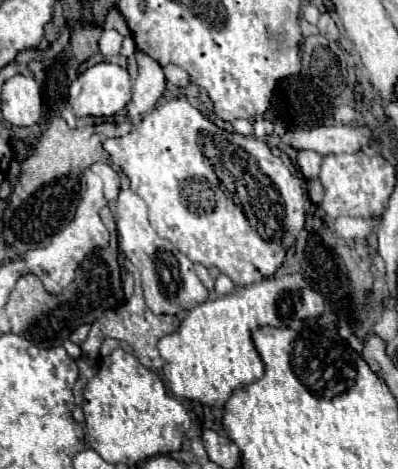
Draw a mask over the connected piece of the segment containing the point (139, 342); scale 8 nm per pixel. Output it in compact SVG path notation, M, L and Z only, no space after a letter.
M126 262L128 270L134 274L136 278L136 286L134 286L134 294L132 298L116 308L116 310L106 310L94 324L92 324L92 330L88 334L88 338L80 344L82 348L82 354L90 360L90 362L96 362L98 358L98 350L100 350L100 344L104 338L116 338L116 340L124 340L132 346L136 358L140 360L142 366L146 366L148 370L152 372L158 372L162 366L164 366L164 360L158 356L158 350L156 350L156 342L160 336L164 334L172 334L176 330L176 324L178 324L178 318L176 316L170 316L170 314L152 314L152 310L148 310L146 302L144 302L144 294L142 294L142 286L140 286L140 272L130 266L130 262Z

